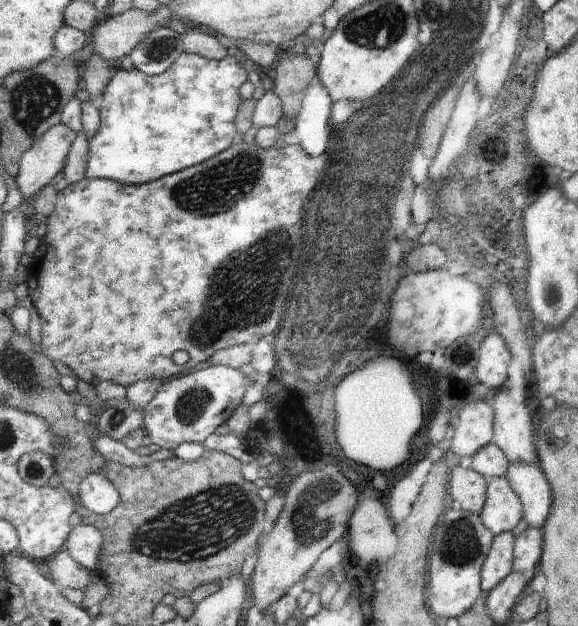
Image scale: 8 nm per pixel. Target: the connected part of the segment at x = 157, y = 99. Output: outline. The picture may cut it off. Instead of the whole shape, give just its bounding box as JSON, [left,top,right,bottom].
[85,53,251,185]

